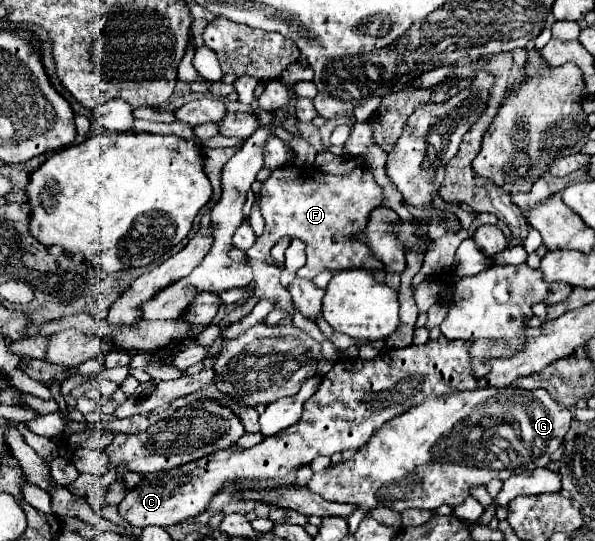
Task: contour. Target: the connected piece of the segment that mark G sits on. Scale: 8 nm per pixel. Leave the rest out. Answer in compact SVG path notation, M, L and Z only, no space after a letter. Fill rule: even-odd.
M502 386L502 388L476 388L476 390L464 390L464 392L458 392L458 394L444 394L444 396L436 396L436 398L426 398L420 406L416 406L416 410L408 410L408 414L400 414L392 418L392 422L386 422L380 430L376 430L376 434L372 434L372 438L362 446L362 450L358 450L352 458L348 460L342 460L340 464L336 466L328 466L322 474L316 472L308 482L306 482L306 488L310 488L312 492L320 494L324 500L330 500L330 502L350 502L350 504L356 504L363 509L370 508L392 508L392 510L406 510L406 508L424 508L424 510L436 510L438 506L442 504L448 504L448 506L458 506L462 504L468 496L470 496L470 488L472 486L480 486L480 484L488 484L490 480L494 478L500 478L500 480L506 480L514 474L522 474L522 472L532 472L534 468L546 468L550 462L552 462L552 454L562 446L562 440L564 440L564 434L568 432L570 428L570 420L572 420L572 414L566 406L560 406L556 400L552 400L552 396L544 390L544 388L538 388L538 390L524 390L524 388L518 388L518 386Z

